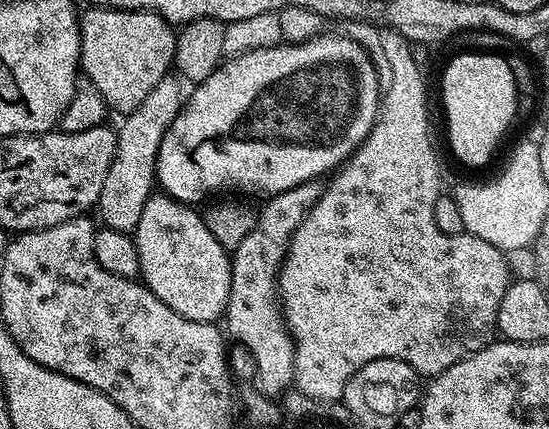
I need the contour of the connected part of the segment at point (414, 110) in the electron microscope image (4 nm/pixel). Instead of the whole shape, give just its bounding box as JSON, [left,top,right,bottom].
[279,31,511,401]

